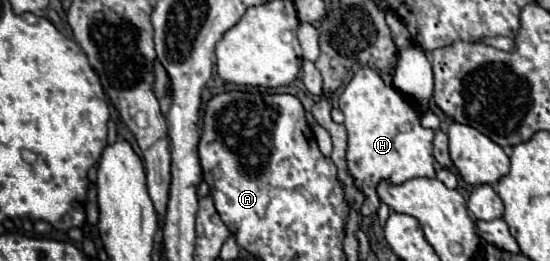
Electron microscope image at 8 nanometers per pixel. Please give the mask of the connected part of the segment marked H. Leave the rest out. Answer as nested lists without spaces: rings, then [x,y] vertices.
[[[361,68],[351,82],[345,86],[345,90],[339,94],[337,100],[339,110],[345,114],[345,128],[347,128],[347,168],[349,174],[355,180],[357,190],[365,196],[365,202],[361,206],[361,214],[363,216],[371,216],[377,208],[379,208],[379,198],[377,198],[377,186],[379,182],[389,182],[389,184],[403,184],[411,178],[419,178],[419,176],[427,176],[427,178],[435,178],[435,168],[433,168],[433,130],[425,130],[419,124],[419,112],[417,108],[407,102],[407,98],[393,86],[387,86],[381,76],[371,70],[371,68]]]

